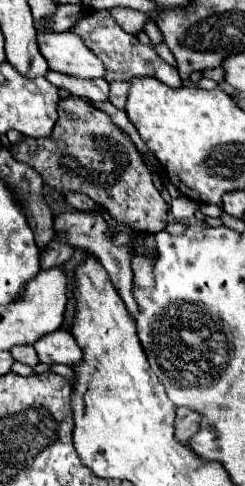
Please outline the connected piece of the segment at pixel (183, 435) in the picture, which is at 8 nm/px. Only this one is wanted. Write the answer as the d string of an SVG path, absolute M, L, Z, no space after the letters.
M178 407L176 409L176 421L174 421L174 437L180 441L180 443L186 443L196 431L198 431L198 425L200 425L200 417L186 409L186 407Z

